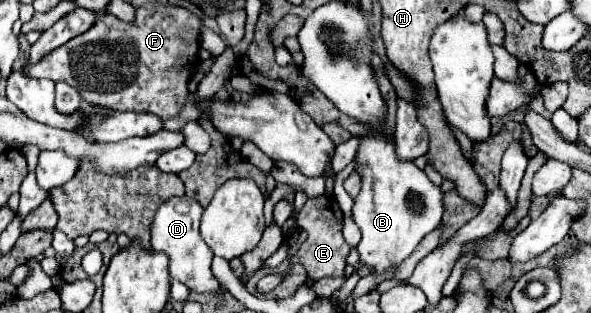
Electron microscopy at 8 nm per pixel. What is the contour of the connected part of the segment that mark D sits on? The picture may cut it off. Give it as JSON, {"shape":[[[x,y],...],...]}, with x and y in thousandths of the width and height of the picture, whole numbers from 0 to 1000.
{"shape":[[[315,623],[276,645],[255,716],[255,792],[286,818],[286,875],[293,895],[316,907],[320,927],[330,933],[364,933],[371,920],[371,901],[357,875],[357,792],[337,748],[340,690],[343,665],[337,658],[337,645]]]}

